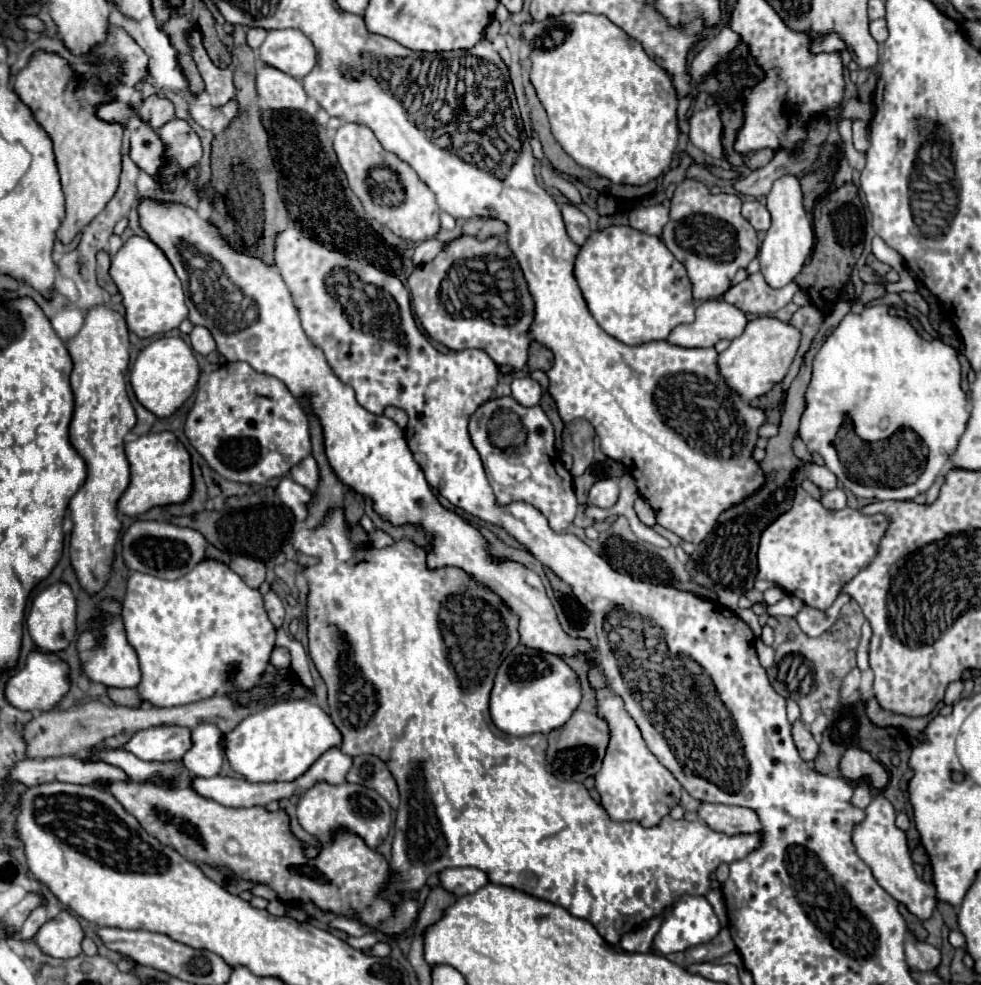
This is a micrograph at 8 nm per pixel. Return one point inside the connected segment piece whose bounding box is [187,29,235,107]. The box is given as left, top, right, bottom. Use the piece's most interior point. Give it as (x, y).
(218, 83)

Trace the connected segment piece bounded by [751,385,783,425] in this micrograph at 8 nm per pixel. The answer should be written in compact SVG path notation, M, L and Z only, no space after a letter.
M775 385L769 393L753 399L751 405L765 411L767 423L775 423L777 425L779 417L781 417L781 409L783 409L783 405L781 405L781 385Z

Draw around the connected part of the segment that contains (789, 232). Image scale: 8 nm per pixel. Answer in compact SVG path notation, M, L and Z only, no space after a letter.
M791 175L777 179L771 187L771 193L767 195L767 209L771 213L773 223L765 235L765 241L761 243L759 263L761 263L761 273L763 273L765 281L773 289L781 289L797 277L797 273L801 271L805 259L809 257L809 253L813 249L813 227L803 209L799 179L791 177Z

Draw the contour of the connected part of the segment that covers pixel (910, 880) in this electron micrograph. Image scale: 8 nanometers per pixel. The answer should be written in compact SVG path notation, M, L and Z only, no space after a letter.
M879 795L873 799L873 803L869 803L869 807L865 807L865 819L853 827L853 845L855 845L857 855L869 865L869 869L873 871L879 885L891 897L895 897L899 903L907 905L907 909L911 913L915 913L921 921L931 917L931 911L937 905L935 887L917 877L909 849L907 849L905 831L901 831L895 825L895 807L889 799Z

